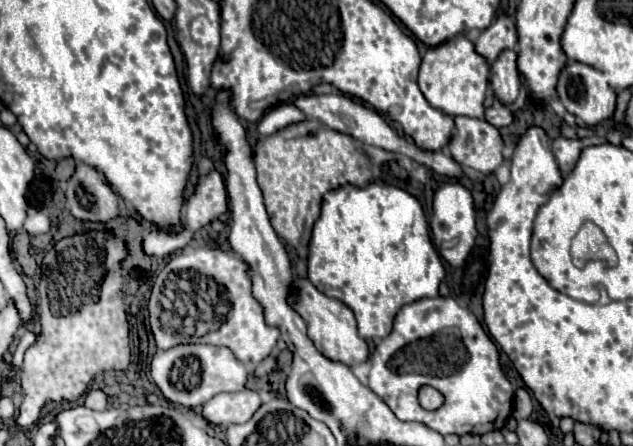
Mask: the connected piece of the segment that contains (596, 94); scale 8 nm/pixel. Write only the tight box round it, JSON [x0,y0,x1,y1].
[558,60,616,126]

